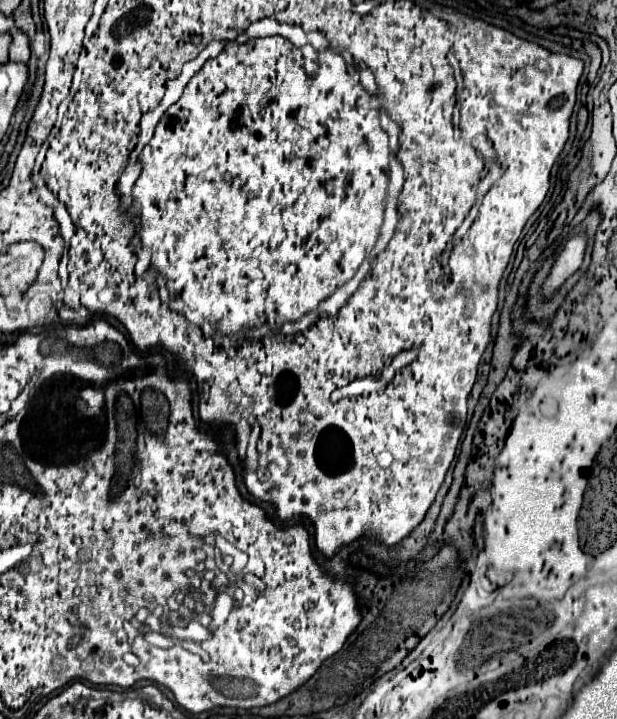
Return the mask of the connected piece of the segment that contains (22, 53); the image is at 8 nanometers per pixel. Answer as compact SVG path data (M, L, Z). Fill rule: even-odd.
M12 29L12 43L10 43L10 61L28 61L30 59L30 41L22 31Z

